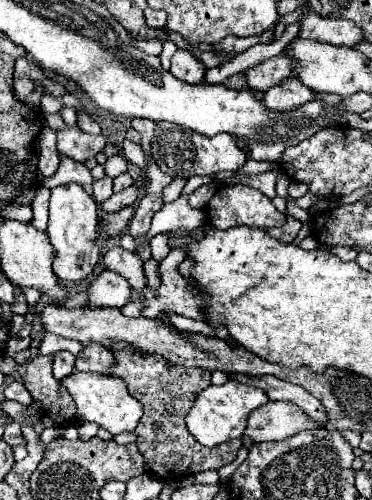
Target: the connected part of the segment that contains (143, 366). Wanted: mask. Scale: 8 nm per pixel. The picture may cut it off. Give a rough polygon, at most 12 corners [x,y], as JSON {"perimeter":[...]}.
{"perimeter":[[110,352],[108,374],[142,402],[136,426],[148,474],[172,482],[236,460],[242,440],[204,448],[180,398],[210,386],[210,370]]}

